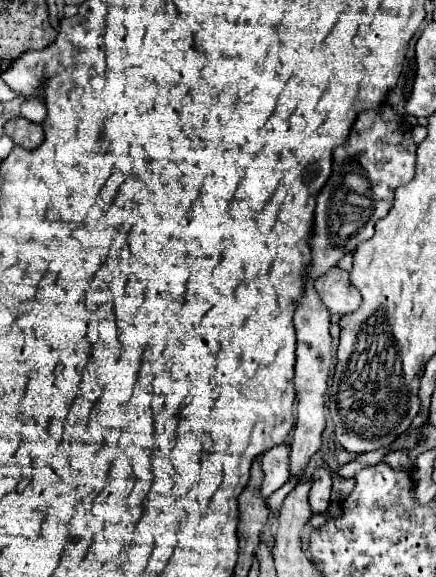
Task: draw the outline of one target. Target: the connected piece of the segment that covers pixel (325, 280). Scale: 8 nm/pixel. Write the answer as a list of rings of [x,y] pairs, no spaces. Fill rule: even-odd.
[[[333,267],[315,281],[315,289],[331,313],[347,315],[361,305],[361,297],[349,283],[349,273]]]

